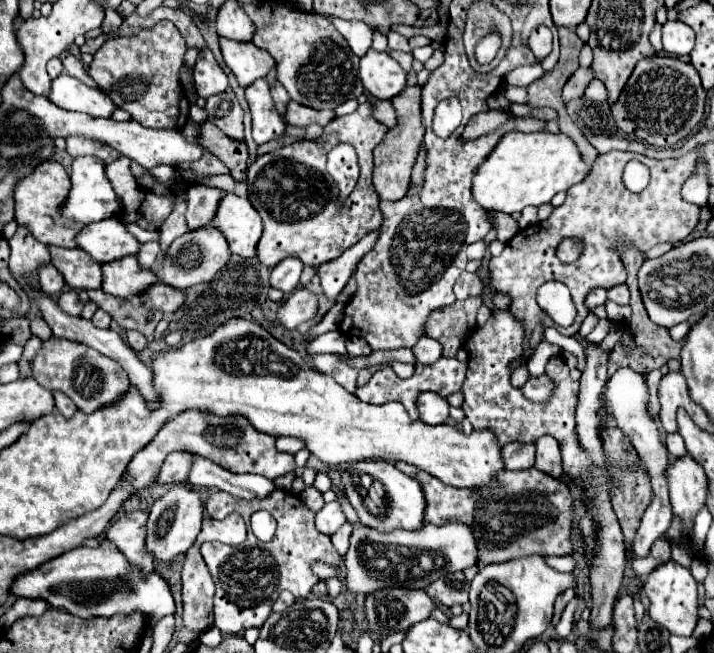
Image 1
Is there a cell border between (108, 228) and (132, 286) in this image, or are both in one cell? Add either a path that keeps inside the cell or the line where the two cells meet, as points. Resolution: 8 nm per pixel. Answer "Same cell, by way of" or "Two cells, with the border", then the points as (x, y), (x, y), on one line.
Two cells, with the border (101, 264), (109, 264), (109, 261), (121, 260), (123, 257), (126, 256), (137, 256)

